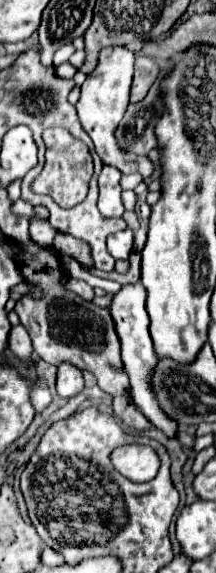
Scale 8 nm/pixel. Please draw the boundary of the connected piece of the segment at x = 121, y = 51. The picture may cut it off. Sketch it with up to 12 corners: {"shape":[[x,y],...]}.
{"shape":[[102,48],[80,86],[82,128],[104,164],[152,174],[146,156],[114,140],[130,96],[136,54]]}

